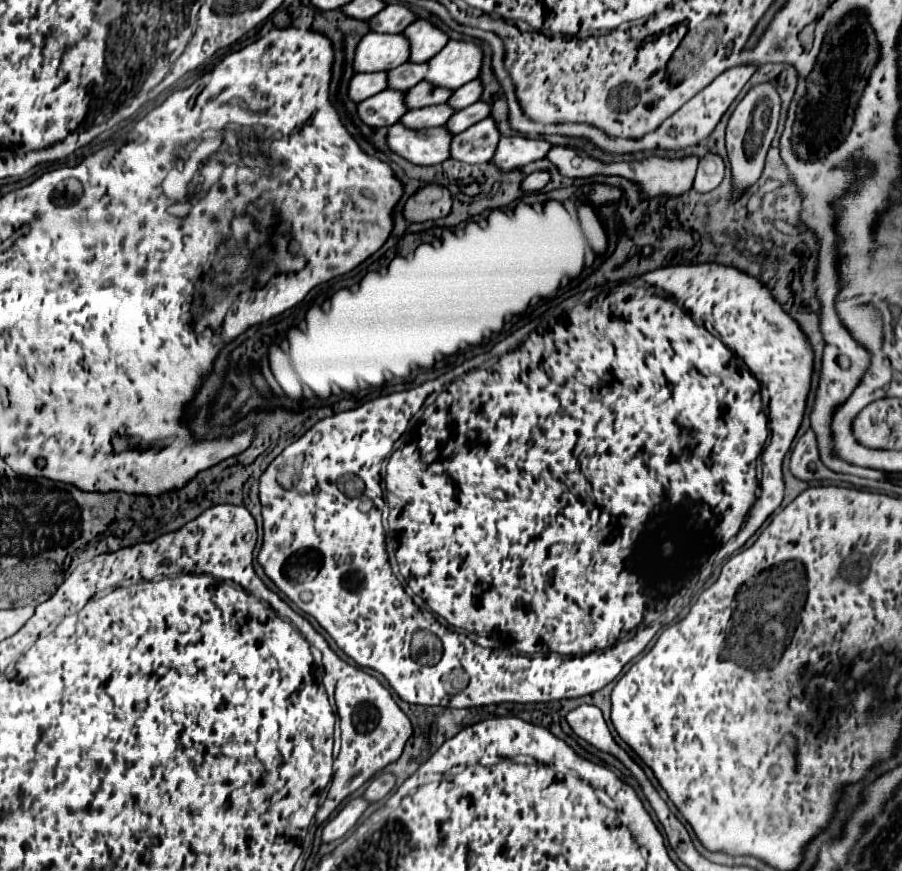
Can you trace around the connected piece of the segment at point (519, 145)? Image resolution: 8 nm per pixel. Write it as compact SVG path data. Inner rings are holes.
M523 136L503 138L497 154L493 156L493 164L501 166L501 170L513 170L517 166L525 166L529 162L541 160L553 146L545 140L529 140Z

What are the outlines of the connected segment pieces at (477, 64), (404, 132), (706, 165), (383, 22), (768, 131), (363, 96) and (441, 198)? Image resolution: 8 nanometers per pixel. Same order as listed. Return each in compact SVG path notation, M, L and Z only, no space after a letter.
M451 40L441 54L429 60L429 80L435 86L457 90L463 84L479 78L483 66L483 48L473 42Z
M403 124L391 126L387 138L391 150L399 152L403 158L419 166L433 166L445 162L451 156L453 134L445 126L421 132L425 134L425 138L419 134L419 130L411 130Z
M705 154L699 162L697 168L697 176L693 182L693 190L701 190L701 192L709 192L713 188L717 188L721 184L725 176L725 162L719 154Z
M391 4L381 14L375 14L369 24L373 32L383 32L383 34L397 34L403 32L409 24L413 24L417 16L403 4Z
M771 82L755 84L745 98L737 104L735 112L727 124L727 154L733 170L733 198L739 198L749 186L753 186L763 172L763 162L767 150L777 134L779 126L779 112L781 112L781 96Z
M371 72L371 74L357 74L349 86L349 98L355 102L363 102L383 90L387 90L387 72Z
M427 184L419 188L405 204L405 218L411 222L439 220L451 212L453 196L447 188L437 184Z

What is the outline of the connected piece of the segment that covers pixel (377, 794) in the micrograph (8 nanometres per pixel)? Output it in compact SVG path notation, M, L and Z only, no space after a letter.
M383 772L381 776L377 776L371 784L369 784L369 788L365 790L365 798L369 798L369 802L375 802L375 800L381 800L381 798L385 798L391 790L393 790L393 786L395 786L395 774L389 774L389 772Z

